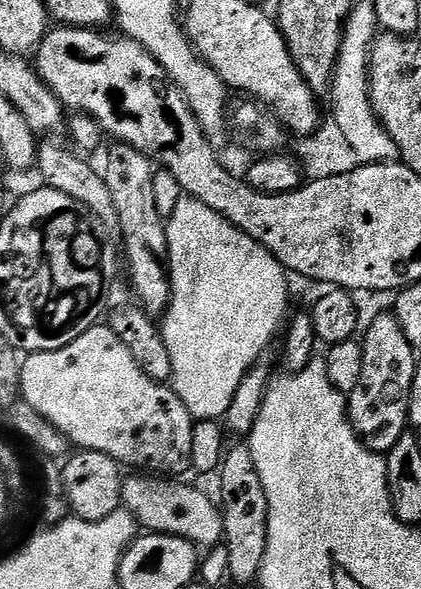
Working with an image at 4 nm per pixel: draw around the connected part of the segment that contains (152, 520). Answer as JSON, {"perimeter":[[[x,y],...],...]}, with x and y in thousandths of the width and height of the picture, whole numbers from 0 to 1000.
{"perimeter":[[[366,805],[306,806],[292,822],[287,854],[349,902],[428,910],[480,930],[520,925],[532,907],[532,878],[520,857],[480,834],[423,817]]]}

